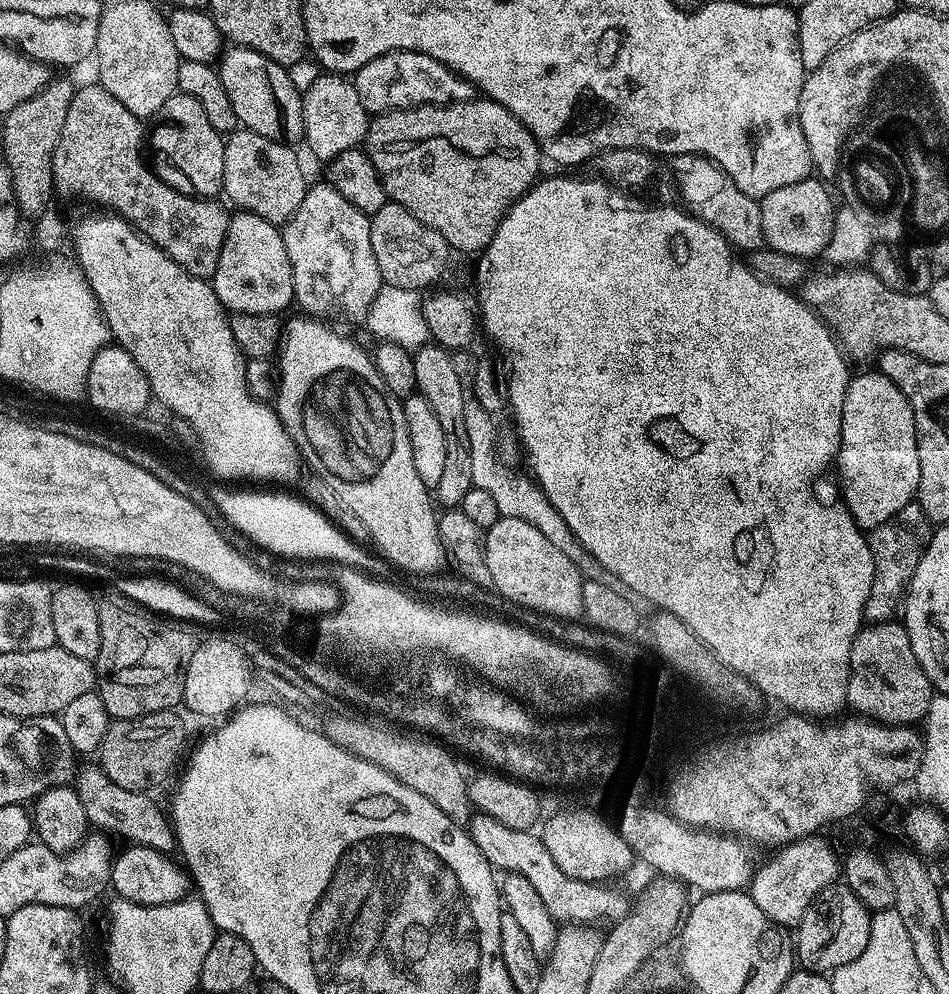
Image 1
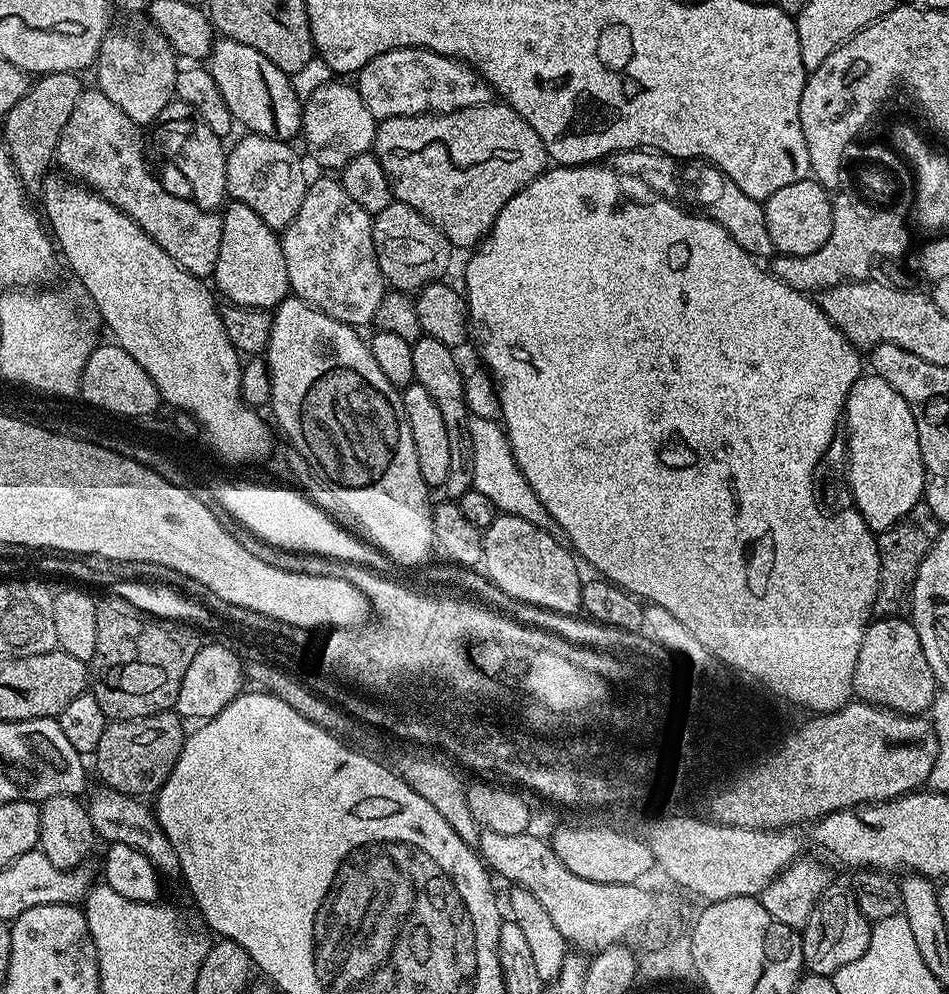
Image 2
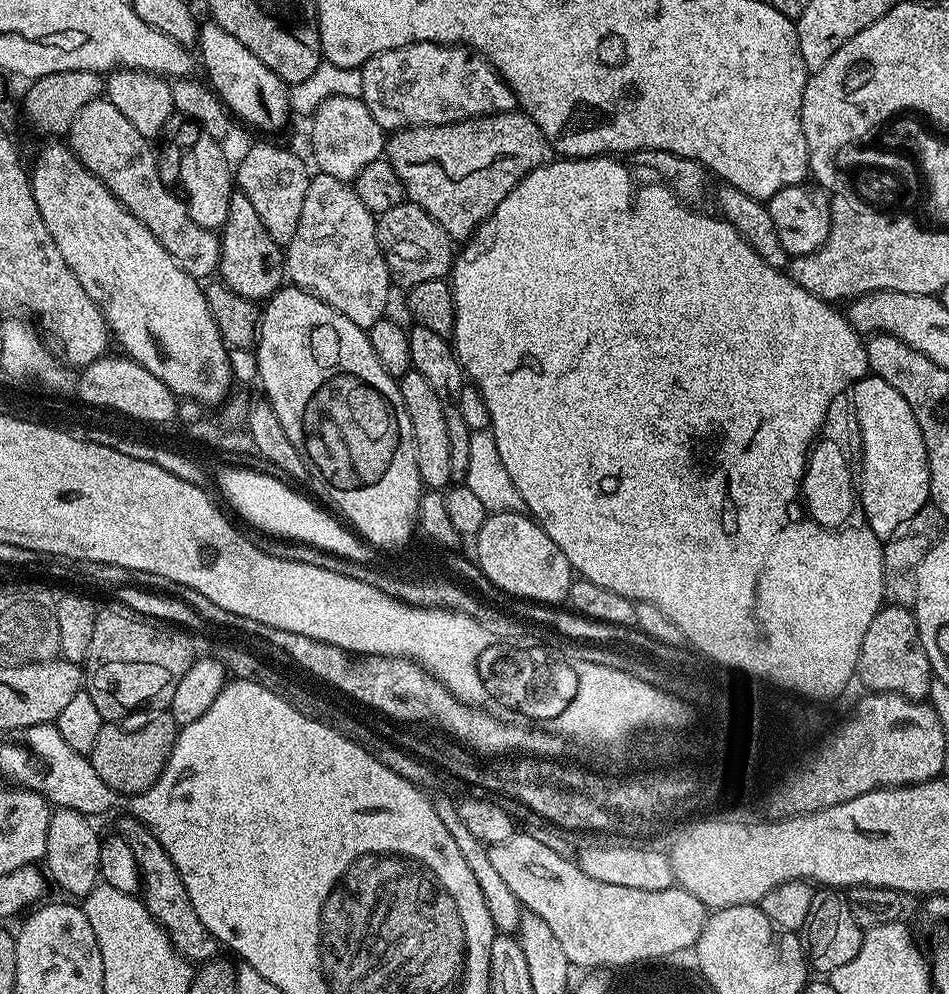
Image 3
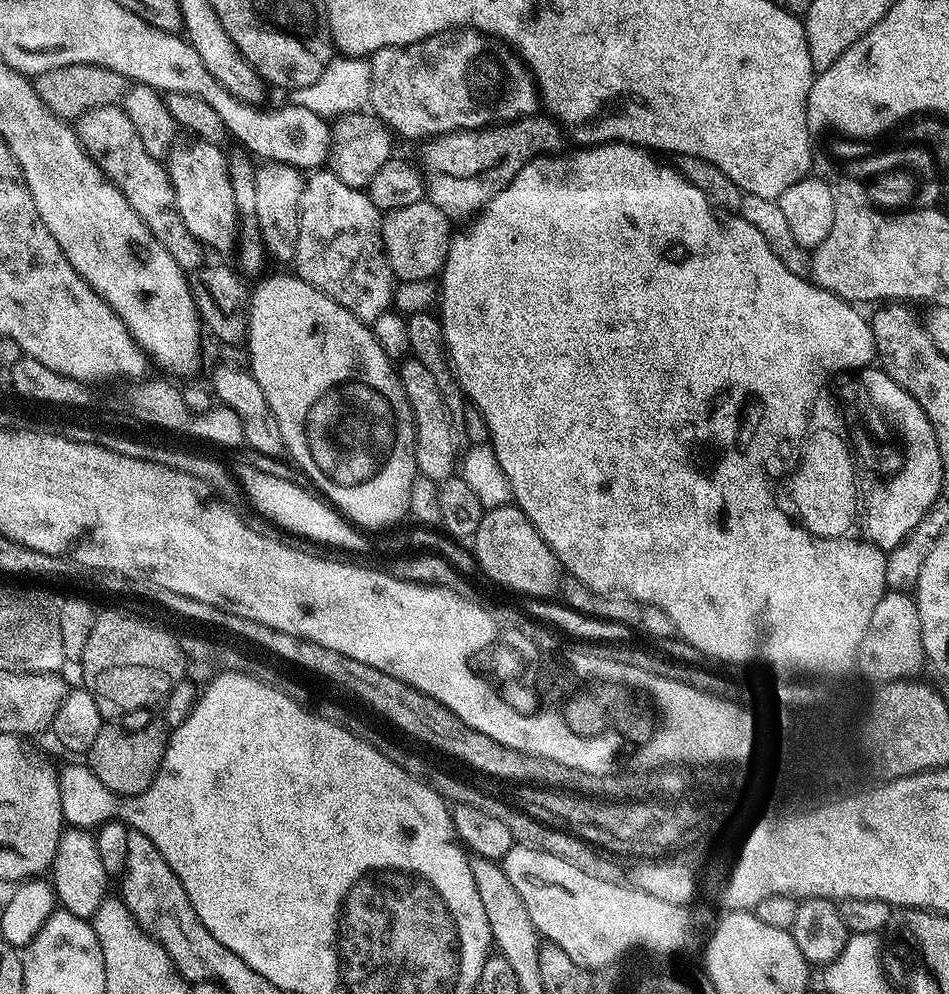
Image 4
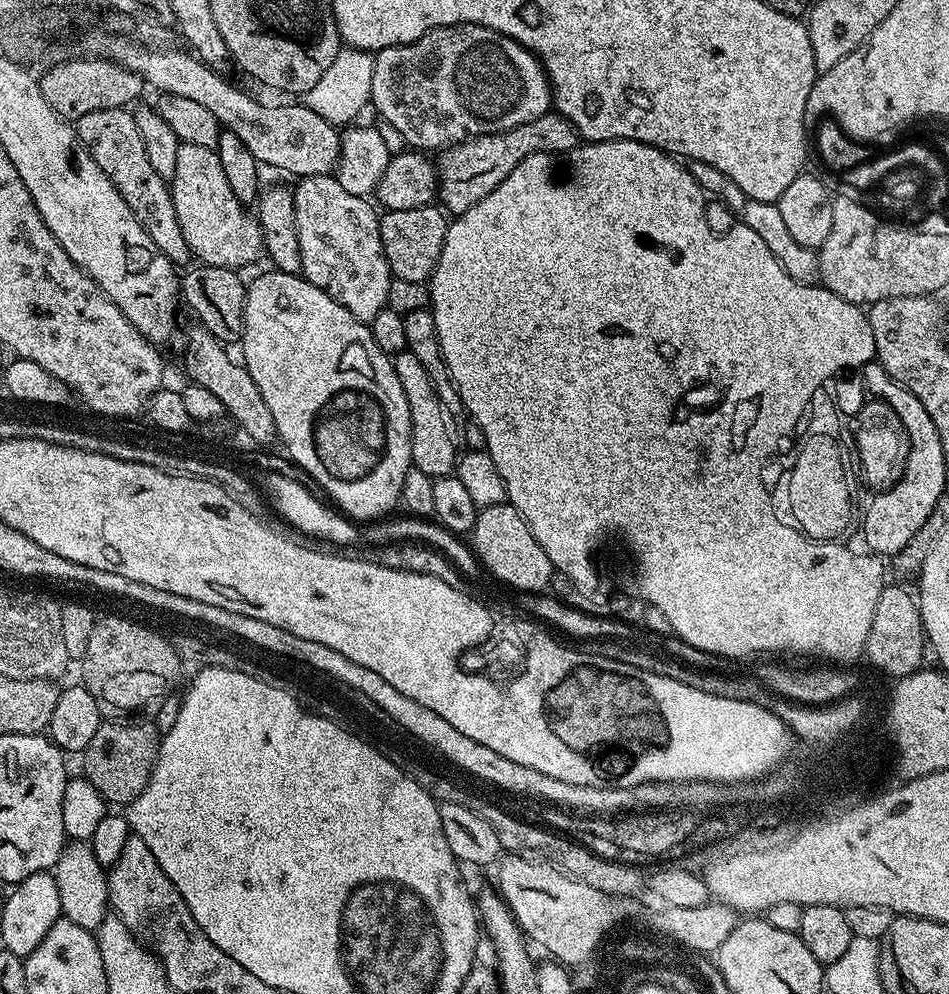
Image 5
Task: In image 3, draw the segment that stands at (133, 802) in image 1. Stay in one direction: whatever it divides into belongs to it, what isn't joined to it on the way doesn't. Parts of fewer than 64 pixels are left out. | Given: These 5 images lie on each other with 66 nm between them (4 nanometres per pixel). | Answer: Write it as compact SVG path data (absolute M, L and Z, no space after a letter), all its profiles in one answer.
M124 814L124 817L117 822L115 831L126 842L126 846L130 846L130 854L134 854L136 859L136 865L140 871L142 901L146 910L164 928L177 951L189 962L217 959L218 942L209 934L206 926L202 926L198 914L194 914L190 894L186 894L186 886L178 870L174 862L170 862L170 854L162 850L162 842L154 838L152 829L146 827L141 820L135 820L131 814Z

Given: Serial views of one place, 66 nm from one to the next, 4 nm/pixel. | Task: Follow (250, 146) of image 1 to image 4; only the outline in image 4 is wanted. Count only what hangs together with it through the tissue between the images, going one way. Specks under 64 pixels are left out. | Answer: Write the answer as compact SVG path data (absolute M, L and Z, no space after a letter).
M264 162L256 169L254 178L254 191L256 191L257 204L256 228L260 240L264 243L264 251L282 263L291 265L296 259L298 246L298 222L300 221L300 199L304 189L305 177L301 169L292 168L289 164L273 164Z

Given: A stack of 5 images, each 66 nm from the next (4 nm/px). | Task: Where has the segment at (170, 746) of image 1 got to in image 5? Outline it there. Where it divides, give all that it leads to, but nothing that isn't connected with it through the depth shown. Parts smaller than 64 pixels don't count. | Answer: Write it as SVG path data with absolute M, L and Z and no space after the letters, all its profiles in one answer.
M101 723L98 734L90 738L90 746L82 753L84 759L83 779L92 784L112 804L127 806L138 794L144 792L152 776L156 757L160 755L161 737L155 723L148 724L108 724Z

